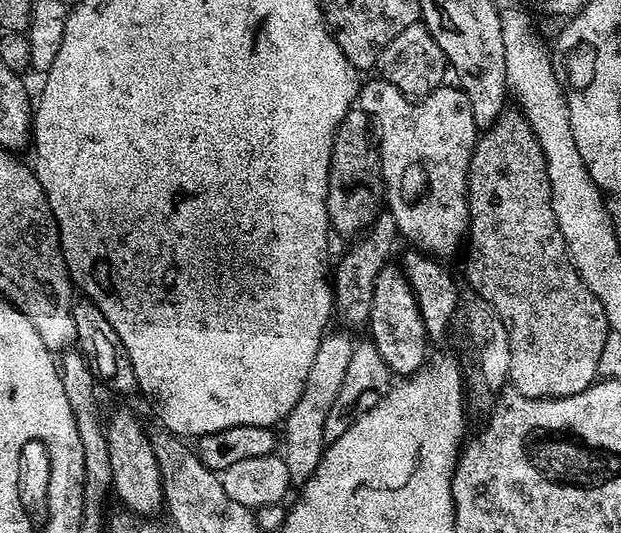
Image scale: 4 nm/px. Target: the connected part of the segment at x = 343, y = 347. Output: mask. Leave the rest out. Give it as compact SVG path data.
M327 333L323 337L320 348L313 359L312 367L308 370L307 381L301 390L300 399L296 406L292 408L286 419L283 420L280 432L281 457L288 466L291 485L301 486L315 472L316 466L322 457L325 448L324 424L328 412L340 392L340 386L344 379L344 374L350 356L353 352L353 339L349 339L344 334Z

